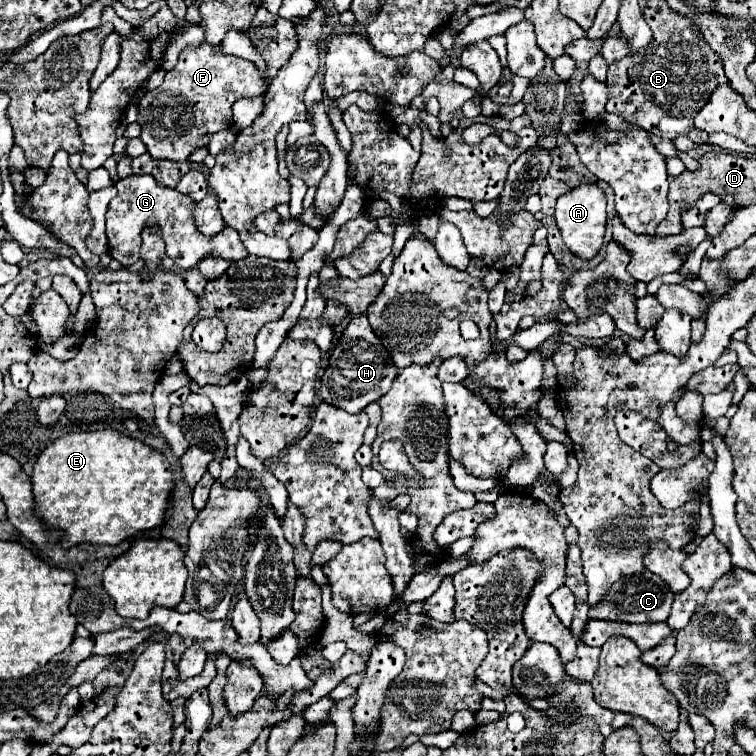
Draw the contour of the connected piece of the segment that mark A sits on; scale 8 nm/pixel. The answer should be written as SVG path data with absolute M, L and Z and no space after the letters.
M578 186L566 194L562 194L556 202L556 222L562 232L564 244L570 248L572 254L578 258L594 258L604 242L604 228L606 228L606 194L594 186Z

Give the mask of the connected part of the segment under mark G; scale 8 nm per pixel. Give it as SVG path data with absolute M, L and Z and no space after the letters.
M130 174L116 182L118 194L108 204L106 212L106 234L112 258L130 266L140 259L140 232L148 224L162 226L162 238L166 242L166 254L176 262L180 270L190 270L198 266L202 258L222 258L222 260L242 260L248 256L246 248L238 238L234 228L224 228L216 236L206 236L198 230L194 222L196 202L190 200L188 194L182 194L174 188L166 188L158 184L152 176L146 174Z

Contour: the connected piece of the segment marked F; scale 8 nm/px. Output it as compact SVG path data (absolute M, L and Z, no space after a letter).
M206 42L200 48L186 48L178 58L176 68L166 74L162 86L146 92L138 100L138 124L142 126L140 138L144 140L152 158L188 160L190 154L198 148L204 148L216 132L232 126L232 104L238 98L260 96L264 94L264 90L266 84L262 82L260 72L252 62L232 54L224 54L222 46L210 46Z

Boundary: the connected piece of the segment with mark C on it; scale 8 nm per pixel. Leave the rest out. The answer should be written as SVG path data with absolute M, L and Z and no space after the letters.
M644 570L640 574L634 576L622 576L622 580L614 582L610 586L610 592L606 596L606 600L602 600L602 604L594 610L590 610L590 618L598 618L598 620L618 620L618 622L634 622L634 624L642 624L642 622L666 622L672 602L674 602L676 594L670 590L668 584L664 584L660 580L660 576L652 574L650 570Z

